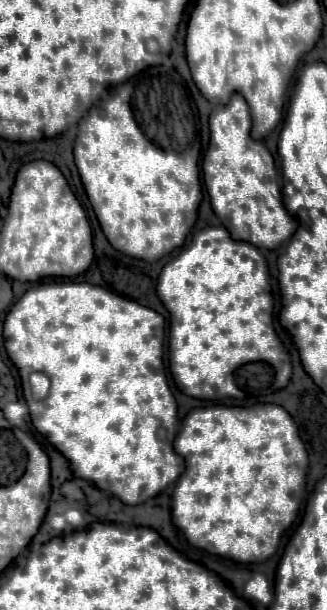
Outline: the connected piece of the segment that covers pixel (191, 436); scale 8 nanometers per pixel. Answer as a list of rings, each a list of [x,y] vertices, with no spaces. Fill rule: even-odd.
[[[259,403],[253,407],[199,407],[185,419],[173,447],[185,457],[185,473],[173,493],[173,523],[185,533],[187,541],[213,555],[223,555],[239,563],[269,559],[281,535],[297,517],[309,465],[307,449],[291,415],[273,403]]]

